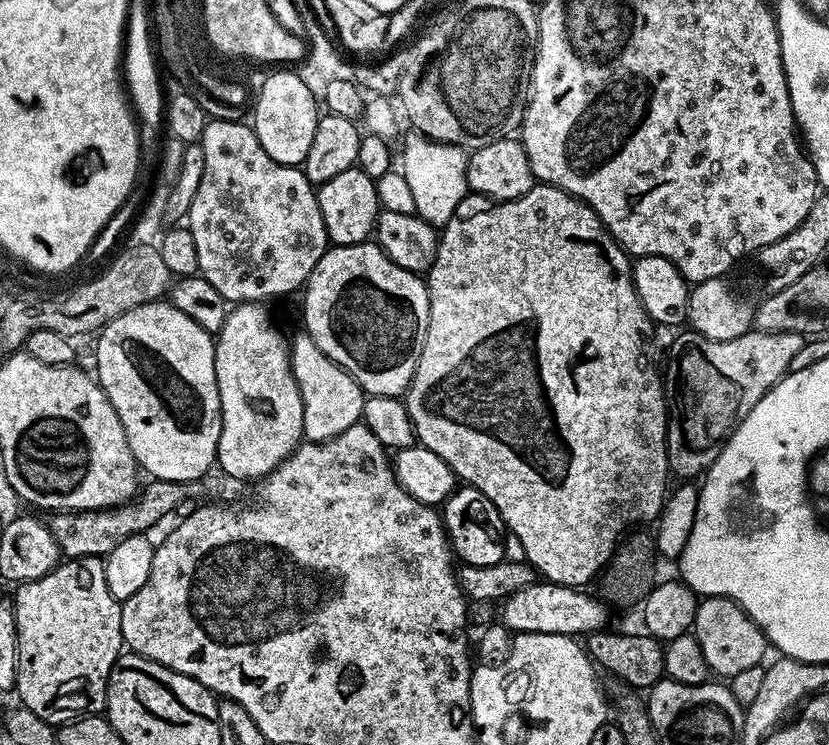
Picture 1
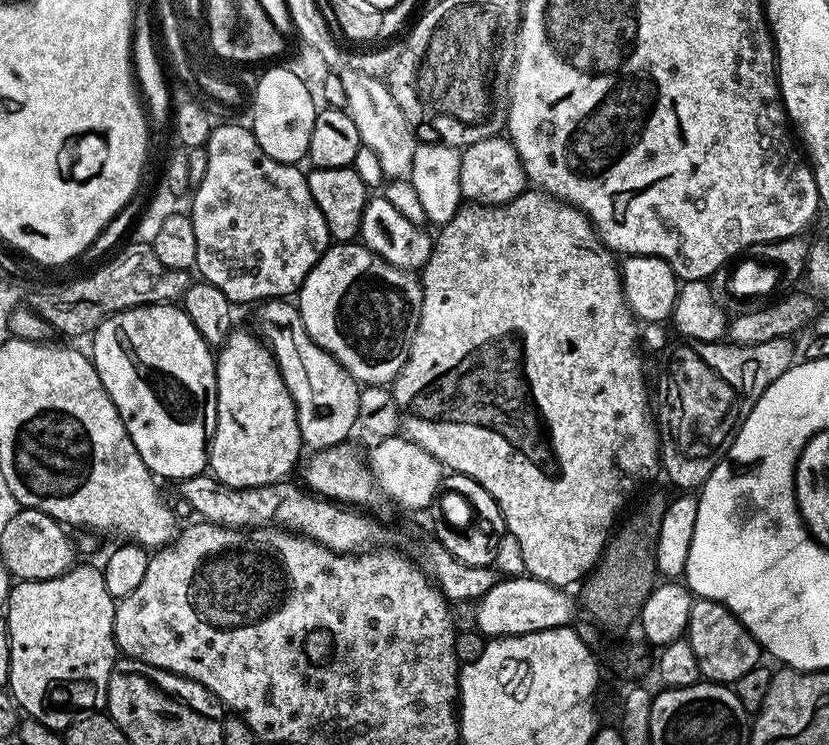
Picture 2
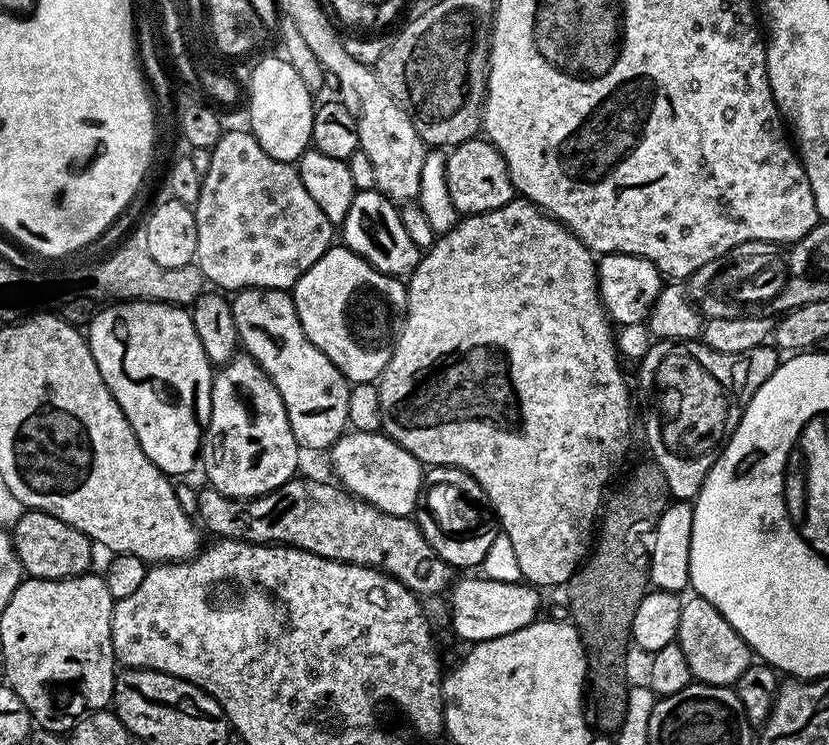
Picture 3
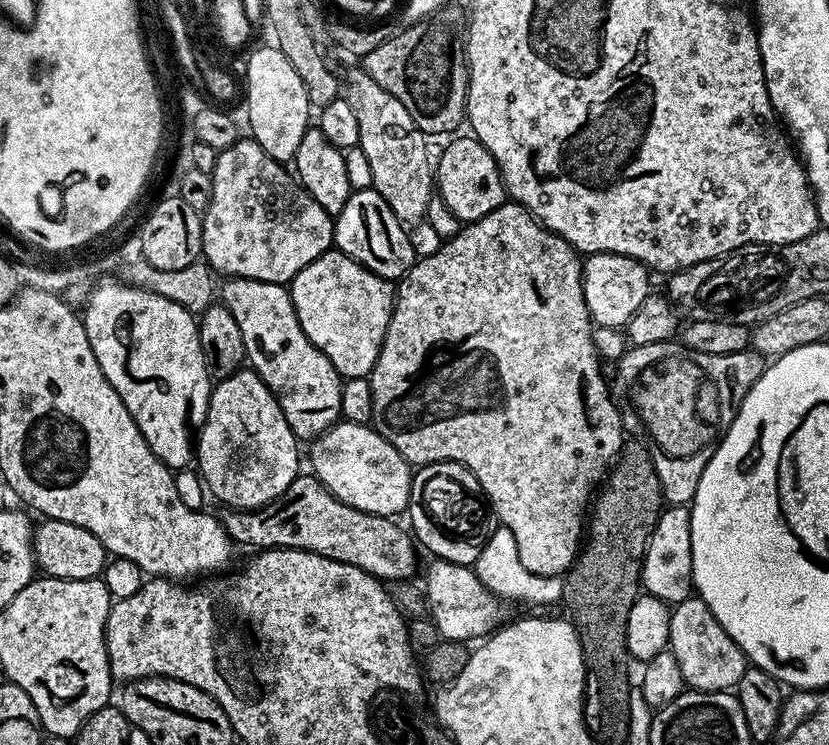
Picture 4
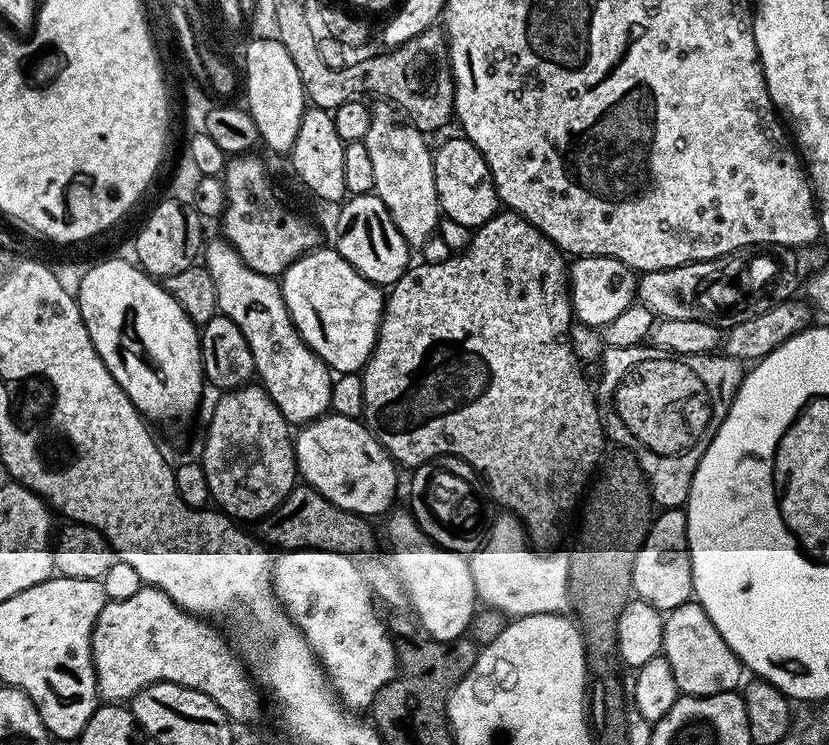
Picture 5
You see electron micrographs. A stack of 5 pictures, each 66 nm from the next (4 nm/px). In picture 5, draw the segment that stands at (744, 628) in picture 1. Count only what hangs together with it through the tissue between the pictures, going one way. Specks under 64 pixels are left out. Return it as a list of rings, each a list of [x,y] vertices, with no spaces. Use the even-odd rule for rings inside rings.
[[[698,602],[678,606],[664,617],[662,630],[662,654],[674,670],[674,682],[686,696],[713,696],[723,692],[736,692],[741,687],[740,660],[726,646],[726,638],[718,634],[718,626],[710,622],[710,614]]]

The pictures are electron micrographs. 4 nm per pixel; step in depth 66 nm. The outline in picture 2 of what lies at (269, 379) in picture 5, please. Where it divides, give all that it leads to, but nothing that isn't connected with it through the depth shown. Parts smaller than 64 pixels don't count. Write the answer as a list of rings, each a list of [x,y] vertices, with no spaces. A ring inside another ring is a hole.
[[[291,299],[266,300],[256,310],[255,331],[270,345],[282,378],[294,398],[303,447],[319,450],[345,443],[351,437],[348,435],[352,428],[357,427],[361,385],[325,348],[320,348],[313,342],[300,321],[299,307]]]

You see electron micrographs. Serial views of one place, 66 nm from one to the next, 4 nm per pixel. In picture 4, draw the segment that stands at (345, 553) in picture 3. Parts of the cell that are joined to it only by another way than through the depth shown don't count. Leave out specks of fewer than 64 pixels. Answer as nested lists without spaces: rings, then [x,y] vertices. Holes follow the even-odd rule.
[[[298,474],[287,490],[266,507],[231,509],[225,513],[220,520],[224,531],[235,545],[242,544],[251,550],[302,549],[358,566],[384,582],[406,579],[416,564],[417,545],[405,529],[404,533],[396,525],[395,519],[346,506],[311,474]]]

